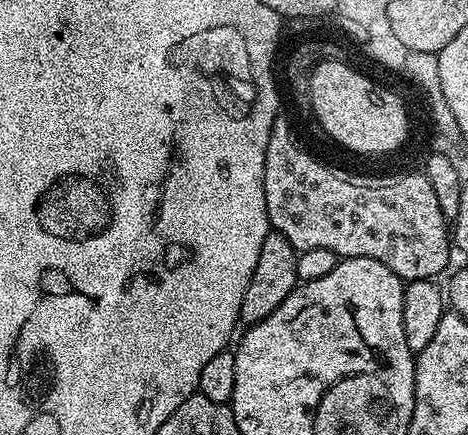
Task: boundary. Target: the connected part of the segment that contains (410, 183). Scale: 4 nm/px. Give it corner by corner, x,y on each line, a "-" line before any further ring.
278,118
273,123
271,134
267,138
267,154
265,155
265,169
263,170
263,194
267,202
267,218
272,231
283,234
283,238
287,238
287,242
291,242
291,246
296,248
298,252
306,252
307,250
331,250
338,256
344,258
346,256
362,256
363,258
375,258
375,262
383,262
383,266
387,266
393,271
402,282
411,280
432,280
440,277
440,272
449,264
449,248
451,252
451,224
445,219
443,210
439,210
439,201
435,198
435,190
431,190
431,182
427,182
427,178
420,171
409,172
406,176
397,176
394,180
369,180
366,184
360,184
357,180
352,180
349,176
344,176
341,172
336,172
333,168
328,168
321,160
316,160
311,153
305,148
300,148
293,141
293,132
289,129
289,124
285,118

